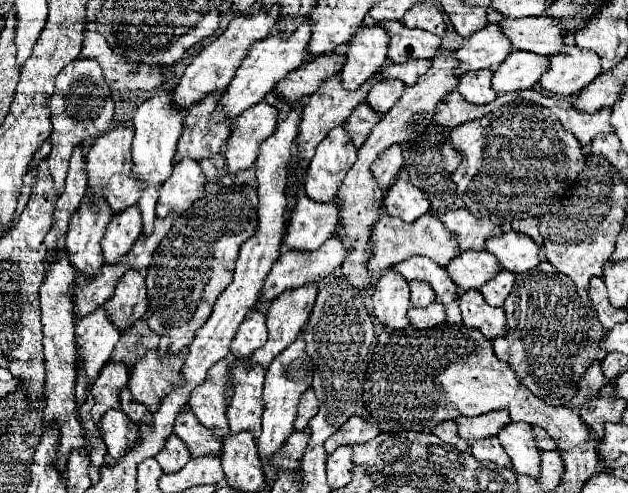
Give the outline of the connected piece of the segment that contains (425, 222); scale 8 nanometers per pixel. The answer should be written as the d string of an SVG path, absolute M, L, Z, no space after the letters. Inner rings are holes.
M380 215L380 219L376 221L374 229L372 229L372 237L370 237L370 259L366 263L366 269L372 273L384 271L400 261L406 261L414 255L428 255L434 263L438 263L440 267L446 267L446 263L450 259L454 259L454 255L458 255L458 245L454 235L450 235L450 231L446 231L446 227L442 227L438 217L432 215L422 215L420 219L416 219L414 223L404 223L398 217L390 217L390 215Z

